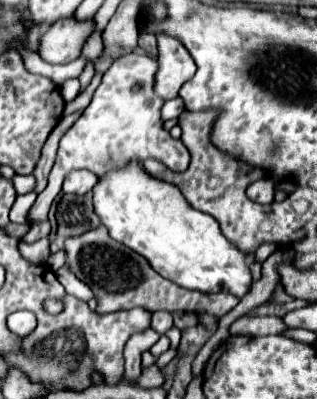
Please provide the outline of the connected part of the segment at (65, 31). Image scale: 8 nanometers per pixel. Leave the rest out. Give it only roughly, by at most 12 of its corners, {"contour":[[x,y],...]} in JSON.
{"contour":[[58,20],[40,38],[48,64],[80,56],[94,22]]}

